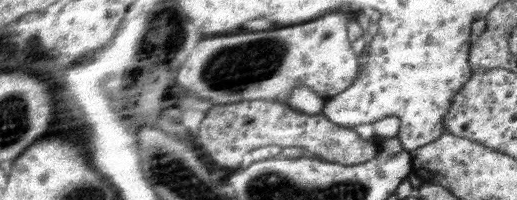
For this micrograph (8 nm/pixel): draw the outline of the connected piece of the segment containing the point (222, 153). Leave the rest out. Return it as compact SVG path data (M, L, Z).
M255 99L243 101L233 104L217 105L205 115L205 119L201 121L199 133L197 133L197 141L199 147L203 147L209 157L215 159L215 163L223 165L223 167L239 167L241 157L257 147L265 147L276 145L283 148L297 147L303 151L301 157L313 157L323 159L323 161L335 162L341 165L359 165L380 155L381 149L379 143L374 139L363 139L355 130L349 127L336 124L327 119L323 114L305 114L295 109L291 109L288 105L274 103L269 99Z

